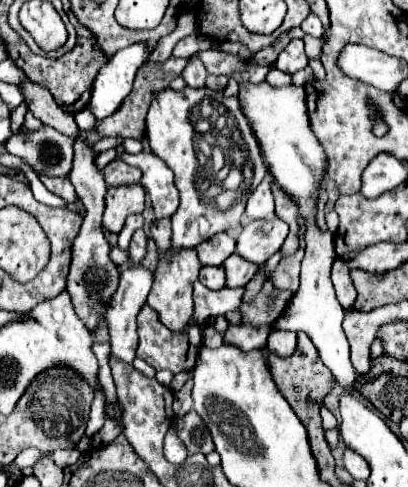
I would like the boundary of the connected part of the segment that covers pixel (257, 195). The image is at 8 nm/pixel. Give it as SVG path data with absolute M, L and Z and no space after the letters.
M266 176L248 198L246 218L260 220L260 218L270 218L272 214L274 214L274 198L270 192L270 178Z

